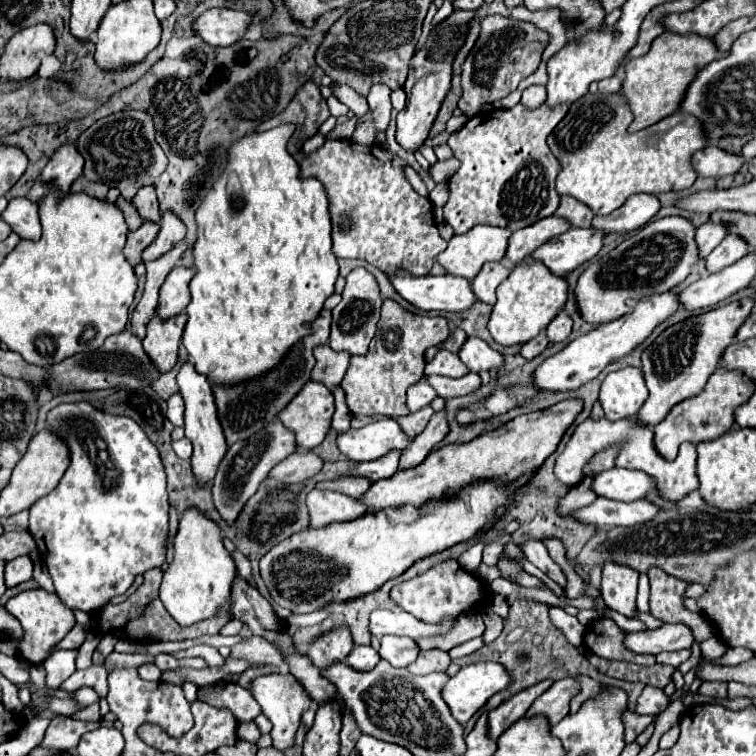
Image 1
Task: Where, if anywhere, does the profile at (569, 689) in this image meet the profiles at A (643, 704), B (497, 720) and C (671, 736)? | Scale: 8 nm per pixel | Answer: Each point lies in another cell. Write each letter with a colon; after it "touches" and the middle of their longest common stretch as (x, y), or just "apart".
A: apart
B: touches (536, 698)
C: apart

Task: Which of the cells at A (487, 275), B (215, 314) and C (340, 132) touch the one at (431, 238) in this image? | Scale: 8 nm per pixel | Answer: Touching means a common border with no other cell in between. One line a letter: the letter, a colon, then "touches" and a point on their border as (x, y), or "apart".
A: apart
B: touches (328, 207)
C: touches (338, 139)

